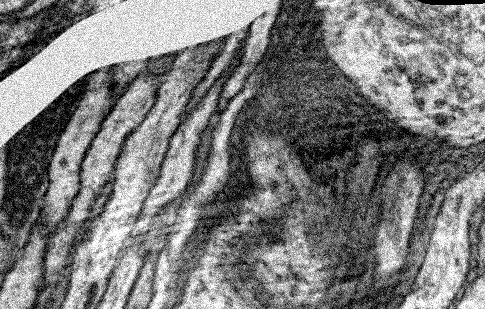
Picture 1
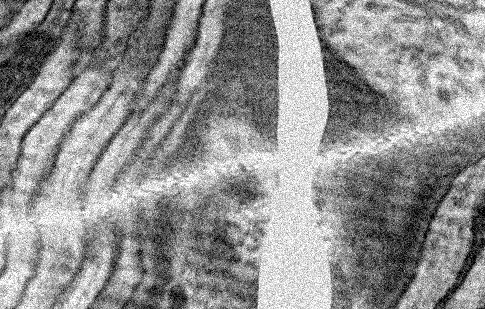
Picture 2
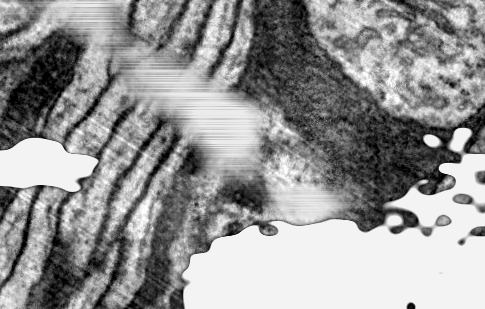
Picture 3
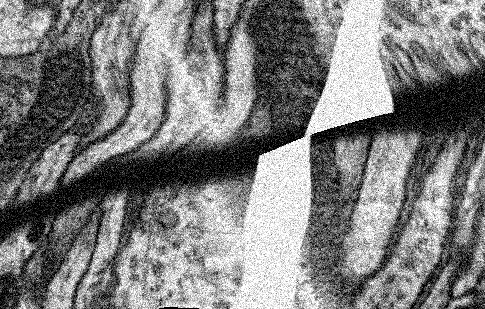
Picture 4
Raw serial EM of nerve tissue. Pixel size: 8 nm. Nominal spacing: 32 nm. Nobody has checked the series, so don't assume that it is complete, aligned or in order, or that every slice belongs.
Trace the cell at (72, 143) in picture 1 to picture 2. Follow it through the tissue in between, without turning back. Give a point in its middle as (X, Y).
(54, 77)

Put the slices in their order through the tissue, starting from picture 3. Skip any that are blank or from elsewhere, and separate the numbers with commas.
3, 2, 1, 4

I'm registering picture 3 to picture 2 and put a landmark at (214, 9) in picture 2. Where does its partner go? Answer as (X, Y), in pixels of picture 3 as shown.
(249, 8)

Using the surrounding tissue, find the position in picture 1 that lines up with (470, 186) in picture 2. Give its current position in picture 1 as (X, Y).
(461, 201)

